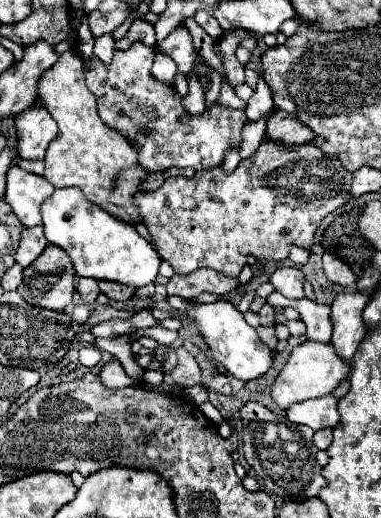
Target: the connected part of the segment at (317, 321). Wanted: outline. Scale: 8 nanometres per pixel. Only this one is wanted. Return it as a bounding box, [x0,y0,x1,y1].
[267,291,331,343]

